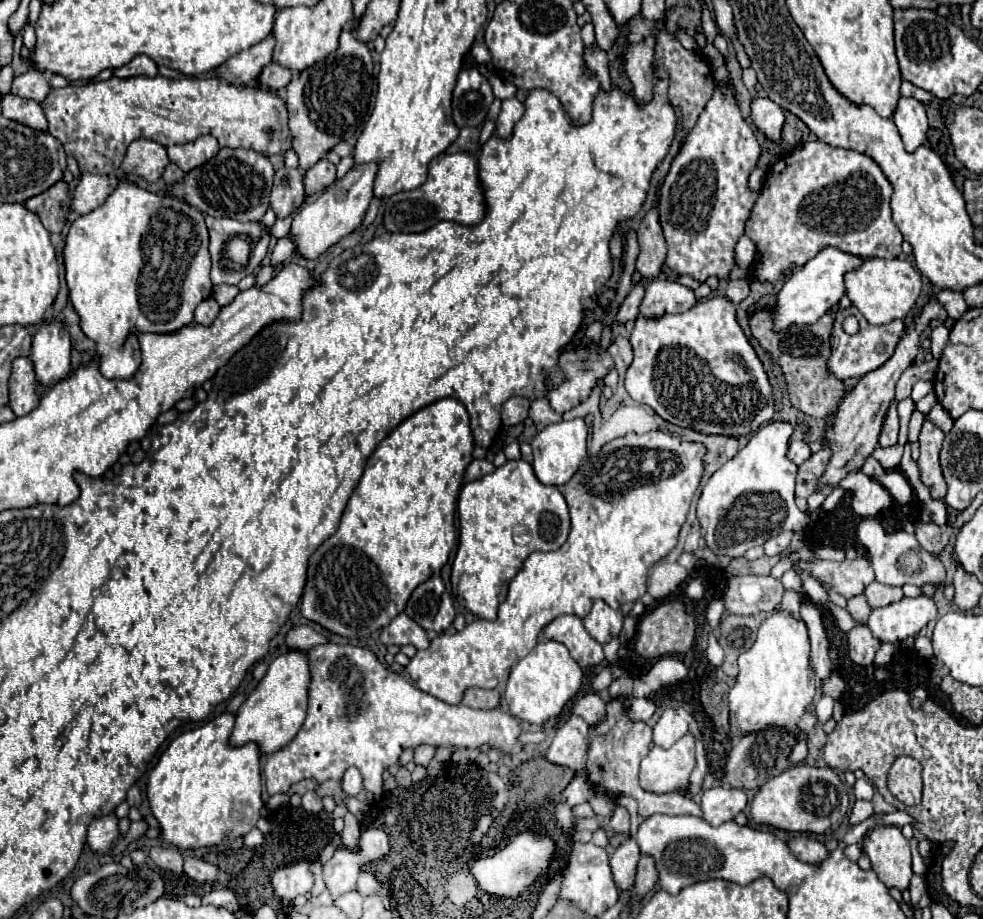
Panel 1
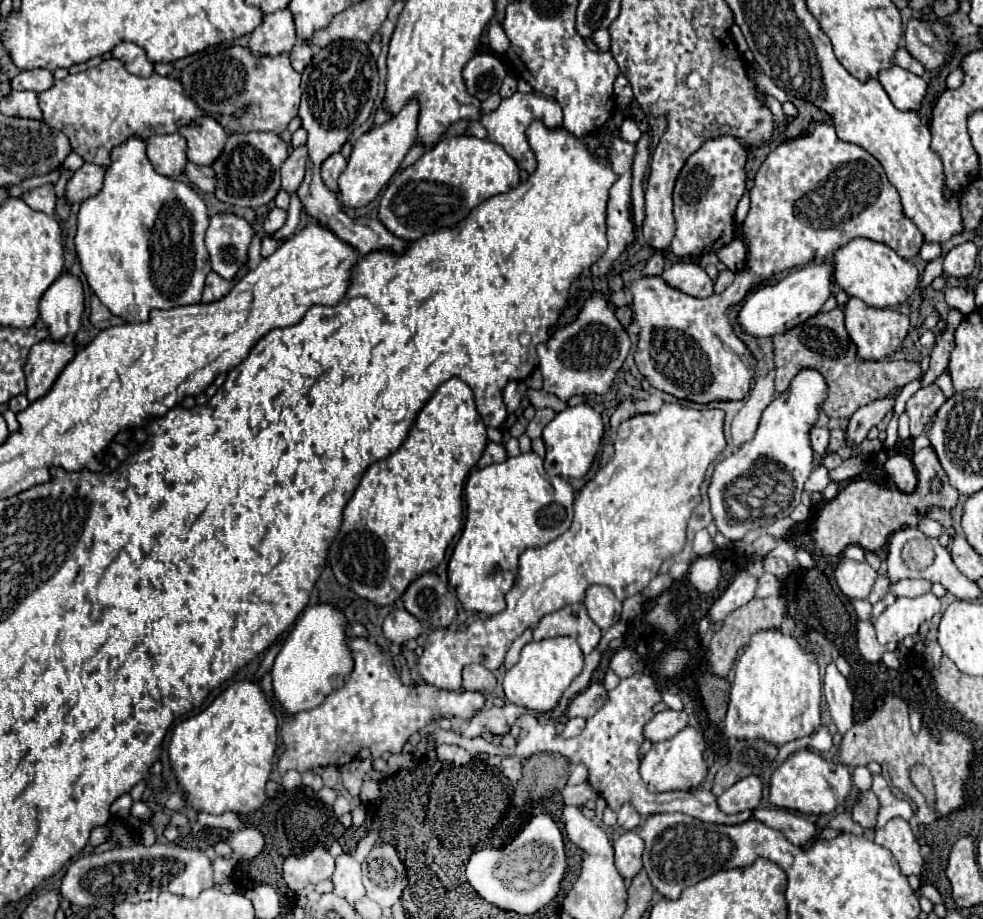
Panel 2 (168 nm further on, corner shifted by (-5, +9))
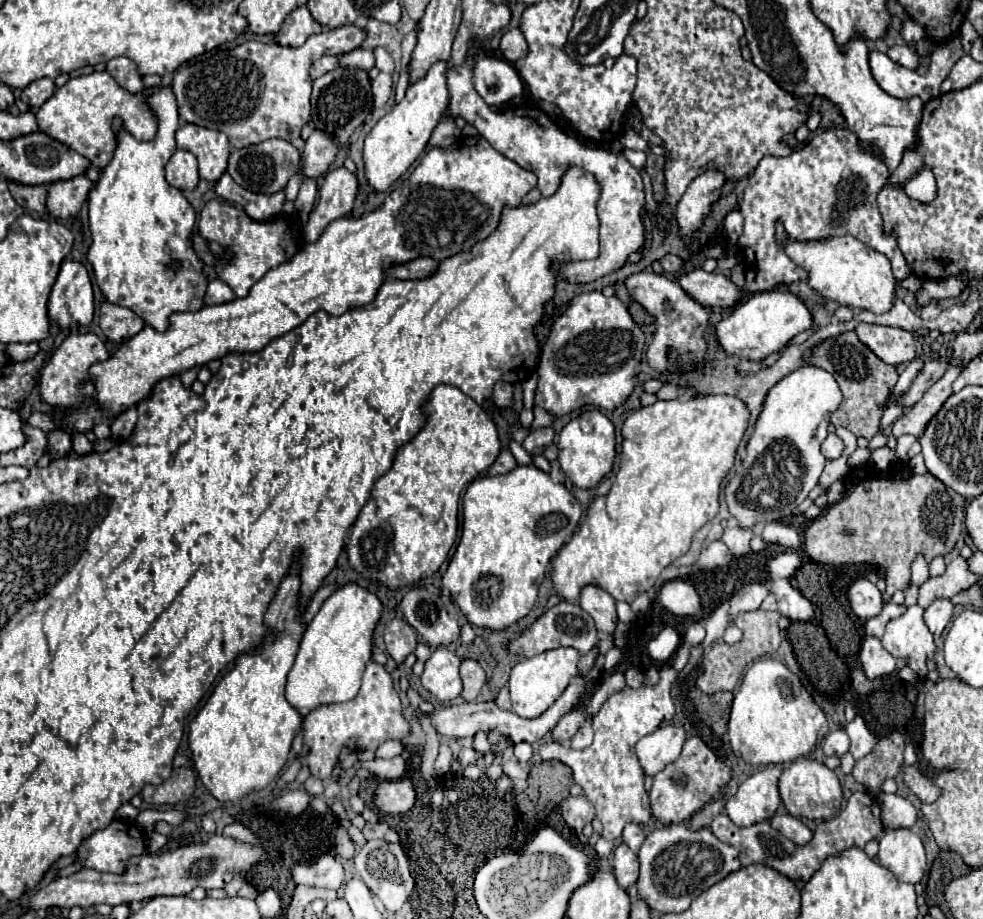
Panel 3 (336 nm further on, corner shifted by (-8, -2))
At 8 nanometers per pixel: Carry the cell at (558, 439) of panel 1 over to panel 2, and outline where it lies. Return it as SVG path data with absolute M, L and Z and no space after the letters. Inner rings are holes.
M577 405L577 407L557 413L555 419L543 429L543 441L547 449L545 471L549 471L549 475L559 475L563 479L583 477L589 471L599 451L601 437L603 437L603 421L601 421L601 415L593 407Z

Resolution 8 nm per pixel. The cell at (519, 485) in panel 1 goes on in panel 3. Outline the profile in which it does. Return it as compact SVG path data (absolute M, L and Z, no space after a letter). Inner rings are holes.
M518 466L502 476L476 478L462 498L462 508L464 520L460 544L442 576L442 588L450 592L452 602L472 626L504 630L532 610L538 598L538 588L546 576L546 568L554 554L574 534L582 508L562 484L552 482L550 474L536 466Z

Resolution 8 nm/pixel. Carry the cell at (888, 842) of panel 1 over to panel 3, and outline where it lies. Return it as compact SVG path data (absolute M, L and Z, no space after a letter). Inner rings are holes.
M910 828L888 830L880 840L878 862L888 868L896 880L916 884L927 870L927 858L922 840Z

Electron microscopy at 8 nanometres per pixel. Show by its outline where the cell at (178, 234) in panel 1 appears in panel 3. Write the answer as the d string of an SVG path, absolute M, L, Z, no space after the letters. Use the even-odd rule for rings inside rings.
M170 86L152 88L152 92L150 92L148 98L146 98L146 104L148 104L148 108L152 110L152 114L154 114L156 120L158 120L156 138L150 140L150 142L138 142L130 132L124 130L124 124L122 124L120 118L114 118L114 120L112 120L112 130L114 130L114 134L116 134L116 150L114 150L114 156L112 156L110 164L102 170L102 174L100 174L100 178L98 178L98 182L96 182L96 186L92 188L92 192L90 192L90 196L88 196L88 204L90 204L90 232L92 232L92 246L90 246L90 250L88 250L88 260L90 260L92 266L94 266L96 282L98 282L98 286L102 288L102 292L104 292L104 296L106 296L108 302L118 304L118 306L126 306L126 308L134 310L140 318L144 318L144 322L146 322L148 326L152 326L152 328L158 330L158 332L164 332L164 330L170 326L170 316L172 316L174 312L196 312L196 310L202 308L202 300L204 300L204 292L206 292L208 280L206 280L206 276L204 276L204 272L202 272L202 266L204 266L204 264L202 264L202 260L198 260L196 252L192 250L192 240L190 240L190 238L192 238L192 228L194 228L194 222L196 222L196 214L194 214L192 206L188 204L188 200L182 196L182 192L180 192L178 188L170 186L170 184L166 182L166 178L164 178L164 166L166 166L166 162L170 160L170 156L176 152L174 132L176 132L178 126L180 126L176 96L174 96L174 92L172 92ZM164 246L168 246L170 252L166 252Z

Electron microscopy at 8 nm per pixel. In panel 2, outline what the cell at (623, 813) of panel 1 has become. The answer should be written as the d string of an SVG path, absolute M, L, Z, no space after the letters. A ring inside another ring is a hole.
M625 803L625 805L619 809L617 825L623 827L625 831L631 831L631 829L635 829L639 823L641 823L641 815L637 813L637 809L635 809L633 805L627 805L627 803Z

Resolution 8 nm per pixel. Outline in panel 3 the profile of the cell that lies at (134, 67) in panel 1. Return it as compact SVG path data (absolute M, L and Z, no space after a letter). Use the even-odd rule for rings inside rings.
M124 56L120 58L112 58L106 62L106 72L128 92L132 94L140 94L146 90L146 86L142 84L142 76L136 70L136 64Z

